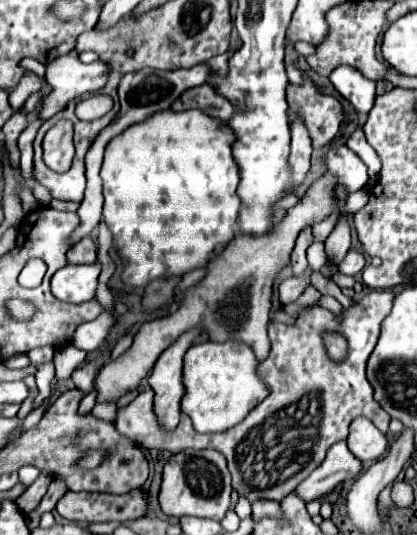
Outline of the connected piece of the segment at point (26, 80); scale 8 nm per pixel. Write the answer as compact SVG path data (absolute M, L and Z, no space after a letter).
M30 72L30 74L26 74L20 82L18 82L18 86L12 90L12 94L10 94L10 102L12 102L12 108L14 110L18 110L34 92L38 92L42 86L44 86L46 82L44 82L44 78L40 78L40 76L36 76L34 72Z

